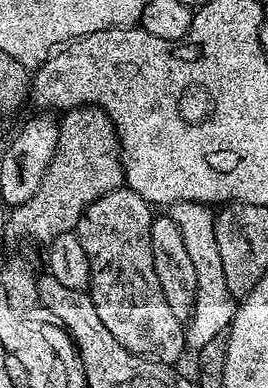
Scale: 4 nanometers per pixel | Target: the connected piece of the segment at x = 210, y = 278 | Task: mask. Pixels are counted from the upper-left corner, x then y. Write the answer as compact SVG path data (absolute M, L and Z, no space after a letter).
M182 202L173 204L170 208L170 217L181 231L182 239L186 244L187 253L194 262L198 286L196 301L192 307L192 314L186 321L186 344L189 349L197 350L206 345L206 342L219 335L225 335L232 326L238 307L237 297L230 294L226 286L226 274L222 271L222 258L218 255L218 244L214 238L216 218L213 209L207 204Z

